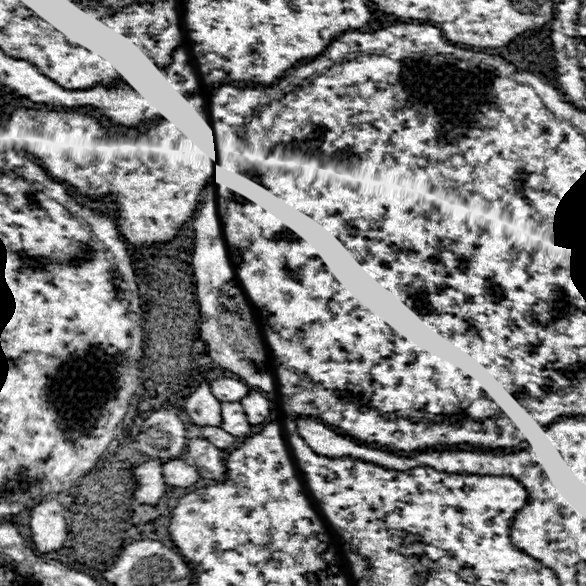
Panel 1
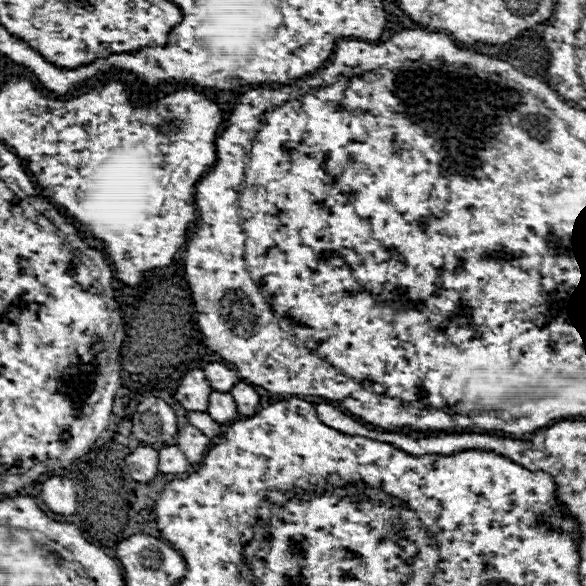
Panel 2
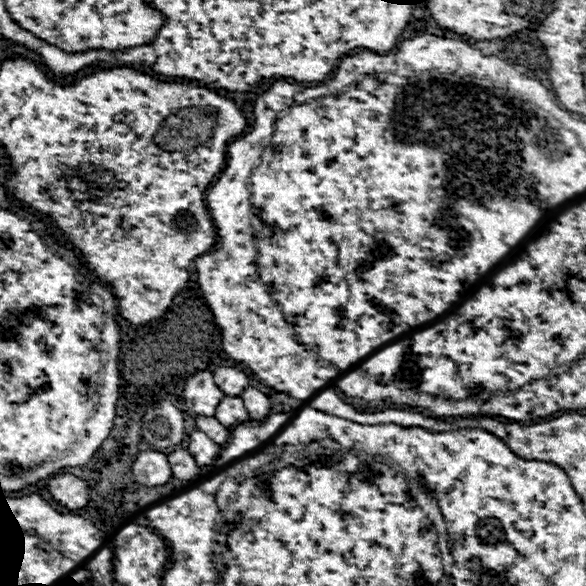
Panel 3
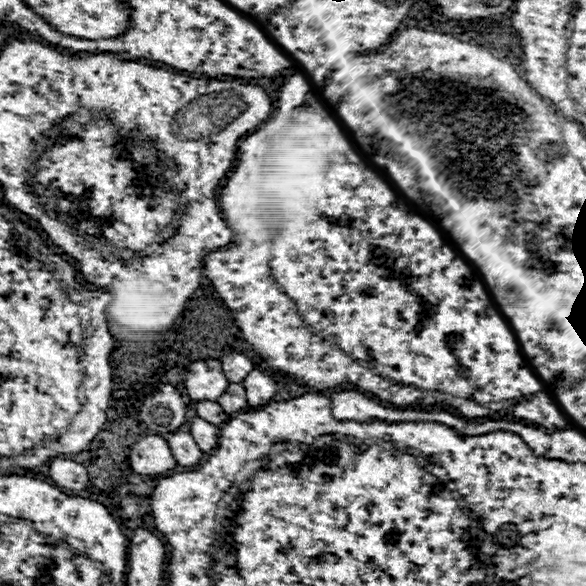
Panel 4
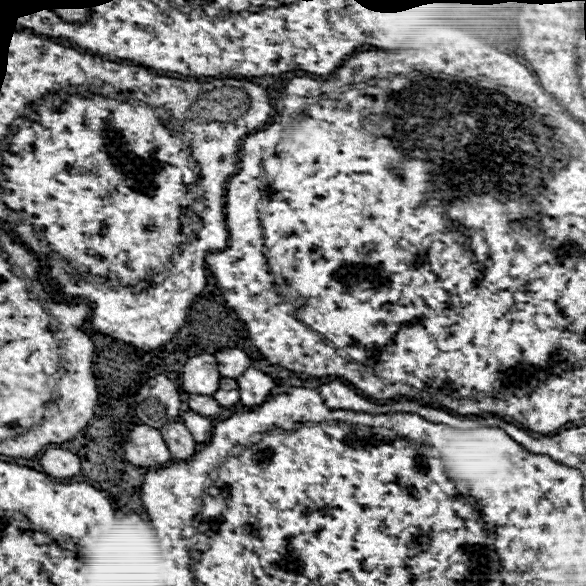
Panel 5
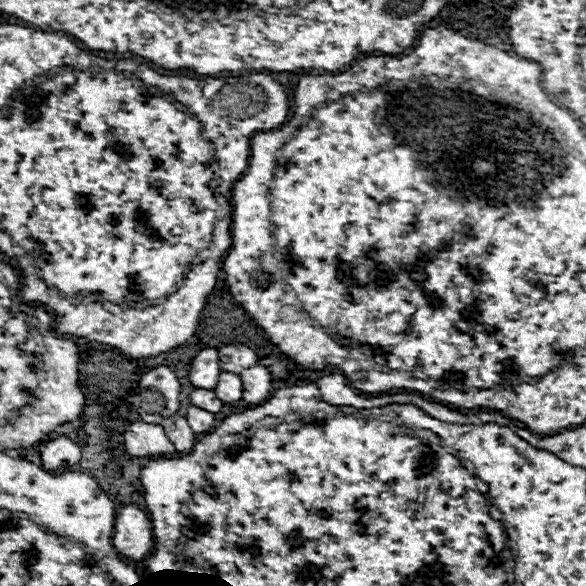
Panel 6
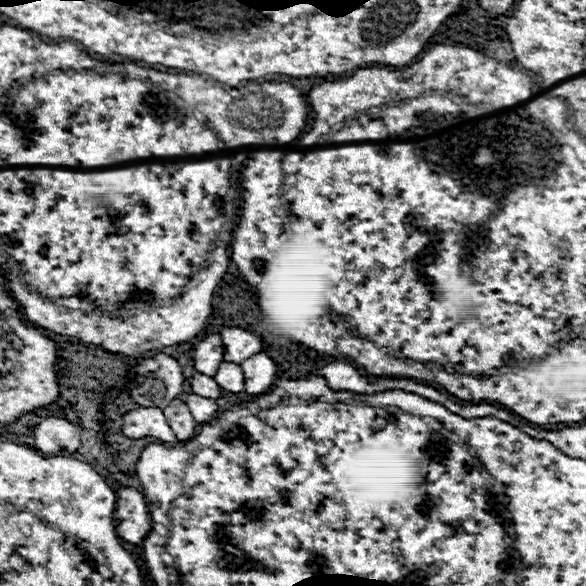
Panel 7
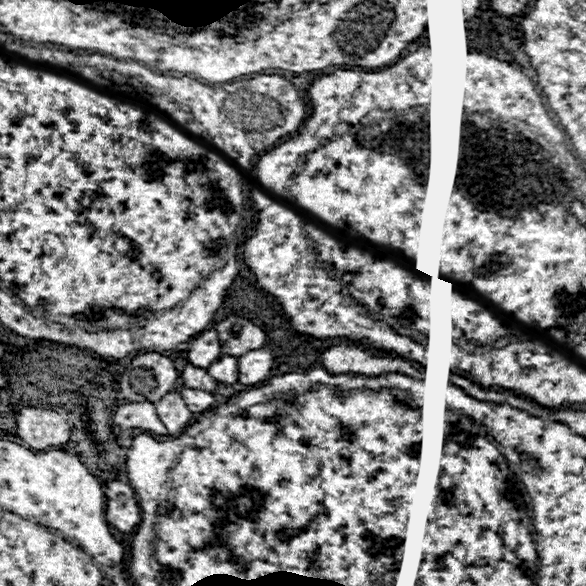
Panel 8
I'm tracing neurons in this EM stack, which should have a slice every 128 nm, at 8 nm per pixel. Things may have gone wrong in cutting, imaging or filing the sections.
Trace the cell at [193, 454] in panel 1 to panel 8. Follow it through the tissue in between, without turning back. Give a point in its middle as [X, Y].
[199, 402]

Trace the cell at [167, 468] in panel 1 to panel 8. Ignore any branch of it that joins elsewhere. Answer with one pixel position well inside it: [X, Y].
[173, 412]

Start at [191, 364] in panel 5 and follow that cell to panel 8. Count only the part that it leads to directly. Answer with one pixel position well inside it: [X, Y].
[204, 349]

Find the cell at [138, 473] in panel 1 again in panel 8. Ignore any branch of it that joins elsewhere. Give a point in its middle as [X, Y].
[132, 415]

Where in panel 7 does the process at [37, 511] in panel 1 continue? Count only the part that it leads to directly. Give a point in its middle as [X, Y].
[52, 435]

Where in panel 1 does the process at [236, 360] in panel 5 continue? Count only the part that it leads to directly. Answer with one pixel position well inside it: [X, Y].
[226, 390]

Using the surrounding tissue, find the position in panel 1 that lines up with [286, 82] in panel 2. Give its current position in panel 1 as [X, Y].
[280, 74]

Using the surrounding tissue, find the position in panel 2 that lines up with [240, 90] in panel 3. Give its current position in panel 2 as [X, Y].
[236, 85]

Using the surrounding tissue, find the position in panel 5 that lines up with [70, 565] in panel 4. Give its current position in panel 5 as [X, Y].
[65, 561]

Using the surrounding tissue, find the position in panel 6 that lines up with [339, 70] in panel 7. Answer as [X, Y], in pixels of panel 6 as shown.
[337, 60]

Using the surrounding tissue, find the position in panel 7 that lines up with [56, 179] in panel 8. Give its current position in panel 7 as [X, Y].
[58, 181]

